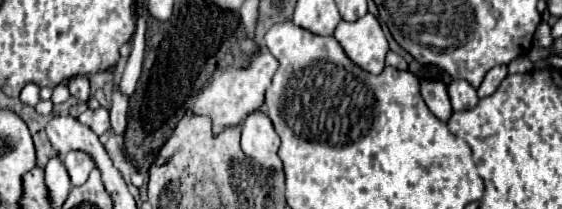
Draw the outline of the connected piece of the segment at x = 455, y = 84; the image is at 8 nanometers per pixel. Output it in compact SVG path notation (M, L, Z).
M455 79L447 85L447 93L455 111L463 111L477 105L477 91L465 79Z

